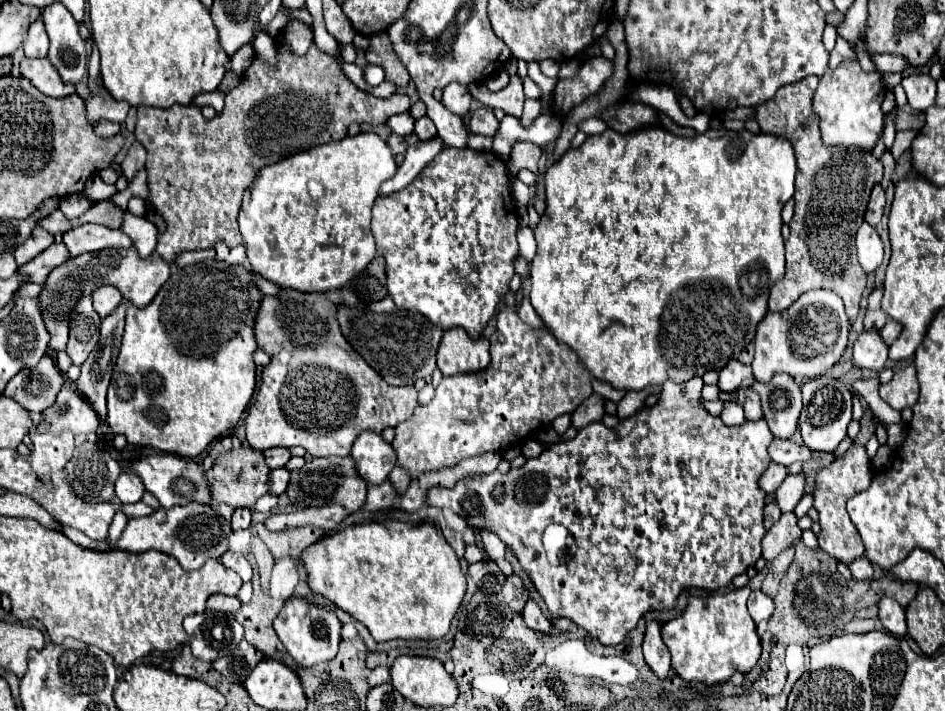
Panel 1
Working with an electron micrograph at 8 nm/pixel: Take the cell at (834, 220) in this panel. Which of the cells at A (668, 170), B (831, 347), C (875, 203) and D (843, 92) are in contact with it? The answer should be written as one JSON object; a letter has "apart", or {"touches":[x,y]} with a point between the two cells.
{"A":{"touches":[793,152]},"B":{"touches":[813,289]},"C":{"touches":[868,200]},"D":{"touches":[820,130]}}

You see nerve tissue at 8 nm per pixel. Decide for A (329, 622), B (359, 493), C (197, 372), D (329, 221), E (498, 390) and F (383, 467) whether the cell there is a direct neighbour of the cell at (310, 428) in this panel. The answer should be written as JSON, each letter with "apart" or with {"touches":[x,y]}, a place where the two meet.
{"A":"apart","B":{"touches":[331,456]},"C":{"touches":[255,321]},"D":{"touches":[305,291]},"E":{"touches":[407,417]},"F":{"touches":[358,435]}}

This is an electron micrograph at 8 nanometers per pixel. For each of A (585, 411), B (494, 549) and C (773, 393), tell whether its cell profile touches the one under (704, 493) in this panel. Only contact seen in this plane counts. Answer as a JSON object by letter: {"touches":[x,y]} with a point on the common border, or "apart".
{"A":{"touches":[590,423]},"B":{"touches":[496,533]},"C":{"touches":[768,427]}}

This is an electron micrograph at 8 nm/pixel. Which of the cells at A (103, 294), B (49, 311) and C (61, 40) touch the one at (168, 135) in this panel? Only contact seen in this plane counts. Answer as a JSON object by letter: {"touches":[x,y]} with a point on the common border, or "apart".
{"A":"apart","B":{"touches":[163,258]},"C":"apart"}

